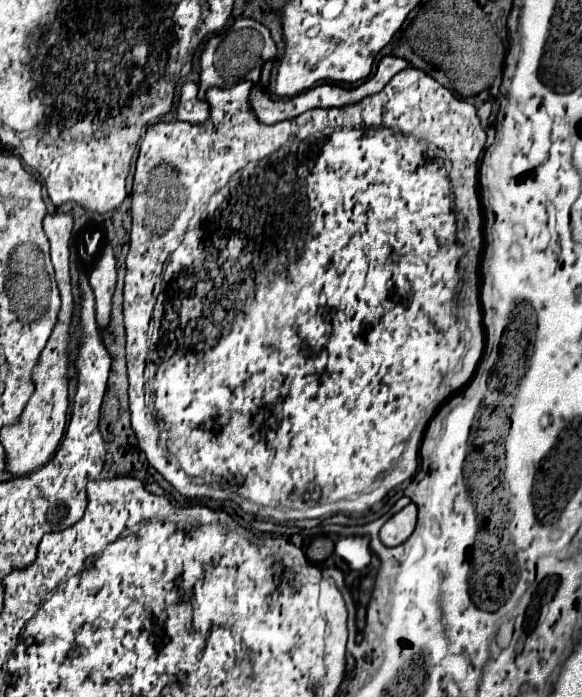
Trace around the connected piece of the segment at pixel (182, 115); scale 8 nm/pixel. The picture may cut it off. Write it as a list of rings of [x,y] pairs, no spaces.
[[[188,82],[182,86],[180,102],[174,108],[176,120],[190,122],[190,124],[204,124],[210,118],[210,104],[198,98],[198,84]]]

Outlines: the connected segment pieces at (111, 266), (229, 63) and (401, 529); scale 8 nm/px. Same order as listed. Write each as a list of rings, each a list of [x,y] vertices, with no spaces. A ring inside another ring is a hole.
[[[104,246],[102,256],[90,270],[90,286],[96,296],[96,320],[102,332],[108,330],[112,322],[112,296],[116,288],[116,258],[110,246]]]
[[[252,18],[236,20],[224,34],[208,40],[206,50],[202,52],[202,58],[200,58],[200,96],[206,98],[206,92],[212,86],[230,88],[236,82],[252,80],[252,74],[254,74],[254,82],[258,82],[258,78],[256,78],[260,72],[258,68],[262,68],[262,64],[266,60],[274,60],[276,54],[278,54],[276,42],[272,40],[270,30],[264,24],[260,24]],[[216,38],[218,38],[218,42],[216,42]]]
[[[408,504],[406,508],[402,508],[398,514],[394,514],[382,526],[380,540],[386,546],[400,546],[400,544],[404,544],[410,538],[410,534],[414,532],[416,516],[418,516],[418,506],[416,504]]]

